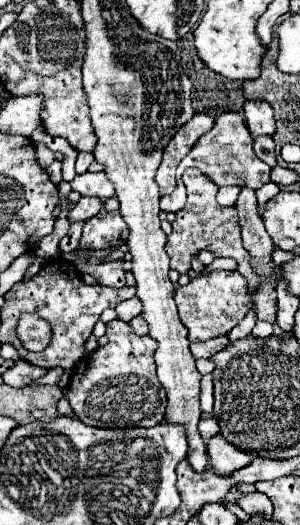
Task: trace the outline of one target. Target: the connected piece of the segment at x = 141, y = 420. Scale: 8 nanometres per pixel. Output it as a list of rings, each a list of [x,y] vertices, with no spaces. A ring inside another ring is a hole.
[[[115,319],[107,325],[109,343],[93,353],[87,353],[71,371],[71,383],[65,391],[79,421],[89,427],[127,429],[127,427],[155,427],[165,419],[165,391],[155,375],[153,349],[157,341],[149,335],[139,337],[131,325]]]

